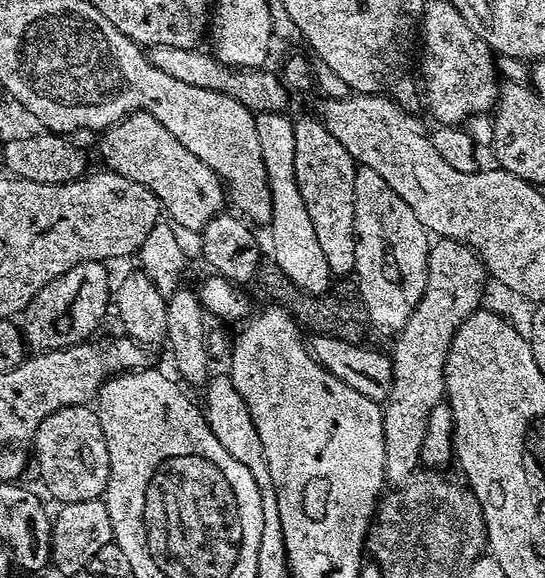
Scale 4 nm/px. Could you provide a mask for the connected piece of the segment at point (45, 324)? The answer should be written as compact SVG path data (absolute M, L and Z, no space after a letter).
M101 261L81 263L65 275L53 279L33 299L21 314L21 328L24 342L32 350L64 349L92 340L99 329L103 316L109 313L113 301L113 280L107 274L108 266Z

